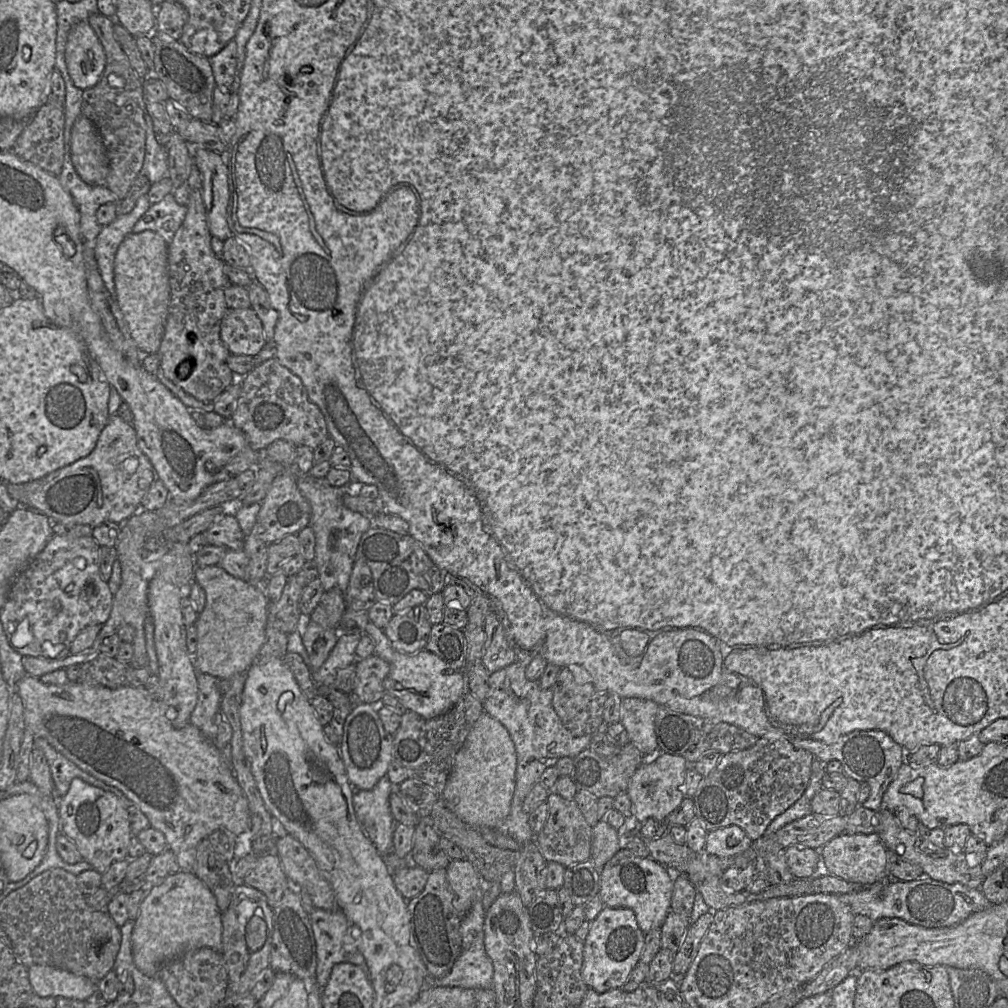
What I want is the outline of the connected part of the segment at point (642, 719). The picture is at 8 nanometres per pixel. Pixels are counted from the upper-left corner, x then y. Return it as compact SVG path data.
M628 697L621 701L620 723L625 727L629 741L643 754L643 763L649 764L660 756L654 729L659 704L652 700Z

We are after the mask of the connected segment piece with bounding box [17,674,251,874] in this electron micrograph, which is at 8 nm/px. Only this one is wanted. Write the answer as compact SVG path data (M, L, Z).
M27 674L18 681L17 693L23 702L25 726L32 732L34 737L46 739L59 753L75 763L83 771L101 780L105 784L117 788L126 798L137 805L148 818L150 826L159 830L165 836L168 848L170 848L176 856L180 871L192 872L195 874L197 846L203 839L207 839L215 830L225 830L234 836L250 832L251 814L247 798L238 784L230 766L224 761L215 742L205 737L192 723L189 723L181 729L176 729L172 725L172 721L166 717L166 711L169 706L162 700L153 697L146 687L125 685L118 689L110 689L104 686L91 686L79 682L68 682L65 685L58 686L44 684L39 678Z

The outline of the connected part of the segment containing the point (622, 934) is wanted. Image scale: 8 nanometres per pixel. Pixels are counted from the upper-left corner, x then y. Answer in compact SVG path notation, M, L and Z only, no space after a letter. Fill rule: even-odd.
M604 906L591 922L588 936L584 941L582 978L588 988L598 993L620 989L640 962L644 943L645 934L638 926L633 910Z

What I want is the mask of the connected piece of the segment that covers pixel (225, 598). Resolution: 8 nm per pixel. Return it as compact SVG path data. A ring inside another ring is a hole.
M220 565L197 566L195 580L206 593L206 605L194 623L198 632L196 669L219 680L247 671L265 642L270 600L264 589L235 578Z

